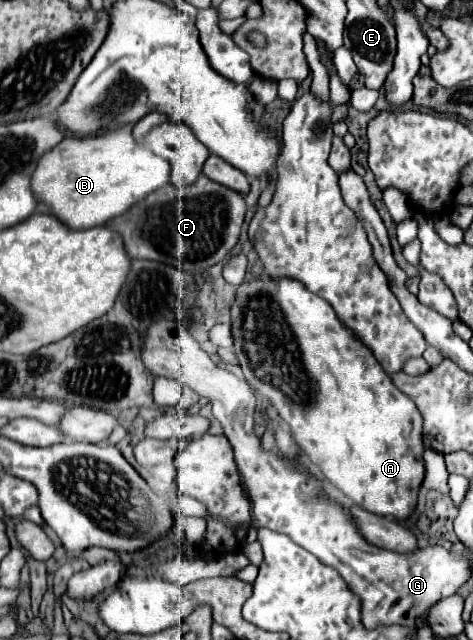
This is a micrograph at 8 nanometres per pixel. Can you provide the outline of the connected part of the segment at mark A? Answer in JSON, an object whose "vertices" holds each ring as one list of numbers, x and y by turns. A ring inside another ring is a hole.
{"vertices":[[252,280,240,286,230,310,234,352,244,376,256,392,270,400,290,432,294,430,292,438,302,454,356,506,384,518,406,520,418,504,426,472,422,458,426,448,422,442,422,416,416,404,392,384,372,352,360,348,340,328,328,302,312,292,304,292,296,280]]}

